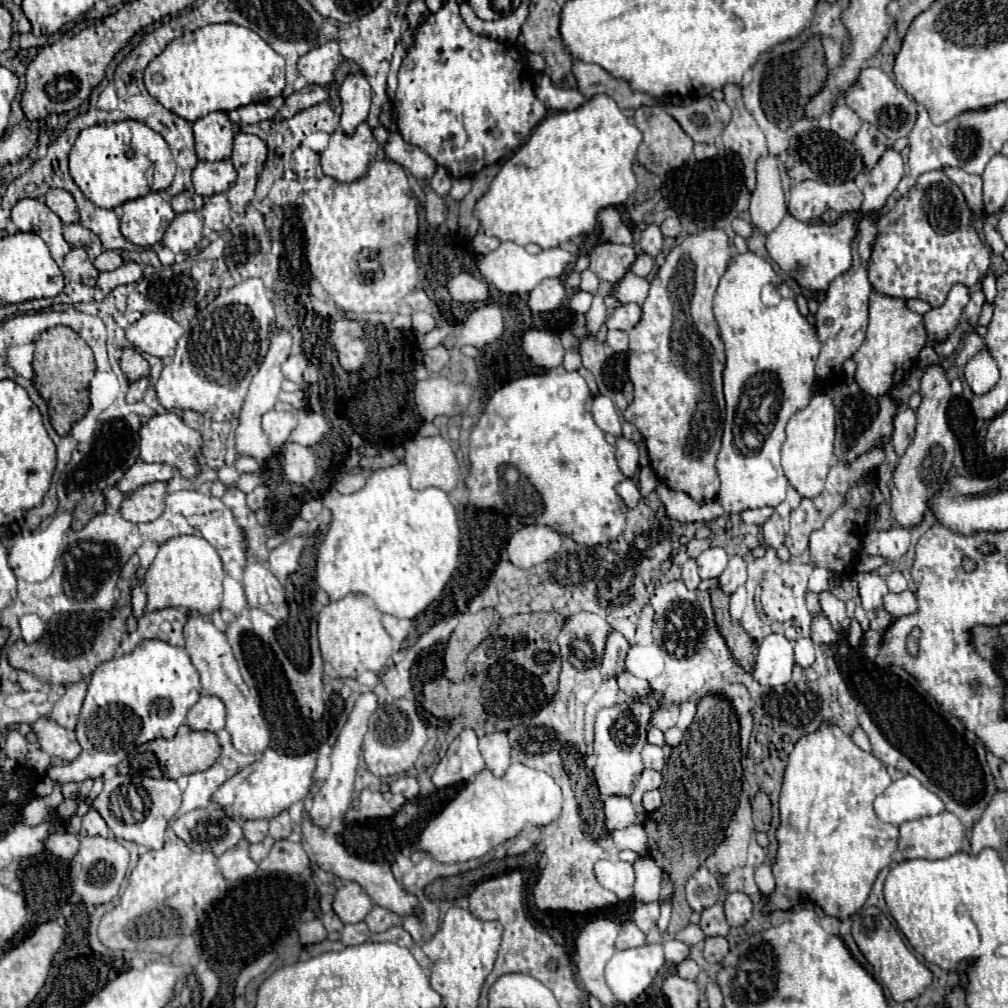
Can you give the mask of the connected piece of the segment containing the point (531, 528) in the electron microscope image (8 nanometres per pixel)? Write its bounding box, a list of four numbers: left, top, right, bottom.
[507,525,565,569]

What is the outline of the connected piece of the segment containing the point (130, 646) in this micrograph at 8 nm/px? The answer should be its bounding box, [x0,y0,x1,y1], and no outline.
[121,609,187,653]

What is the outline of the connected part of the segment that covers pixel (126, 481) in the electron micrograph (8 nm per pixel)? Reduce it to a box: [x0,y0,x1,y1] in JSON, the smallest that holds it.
[117,459,175,495]

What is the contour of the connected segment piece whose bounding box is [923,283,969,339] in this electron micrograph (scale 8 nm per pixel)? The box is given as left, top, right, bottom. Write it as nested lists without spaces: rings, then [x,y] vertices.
[[[955,283],[955,287],[951,287],[945,303],[923,315],[927,335],[935,337],[935,339],[943,339],[947,333],[951,333],[957,327],[957,319],[959,319],[963,307],[967,305],[967,301],[969,301],[969,289],[961,283]]]

